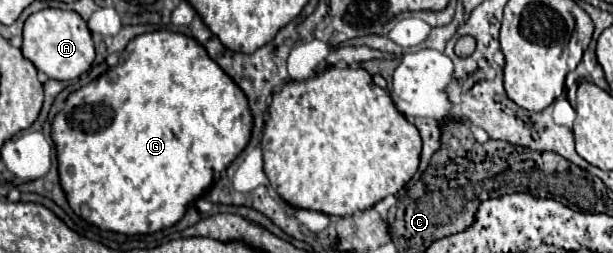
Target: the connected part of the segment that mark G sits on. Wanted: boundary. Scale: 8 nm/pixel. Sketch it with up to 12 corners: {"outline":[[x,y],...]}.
{"outline":[[181,33],[131,39],[51,123],[71,209],[175,225],[249,143]]}

